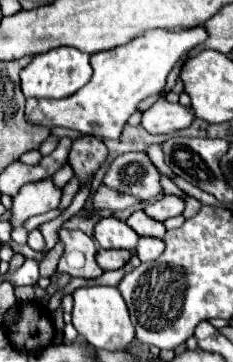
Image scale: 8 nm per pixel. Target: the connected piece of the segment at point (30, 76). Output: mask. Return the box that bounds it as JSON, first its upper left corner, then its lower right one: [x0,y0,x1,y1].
[20,46,92,98]

